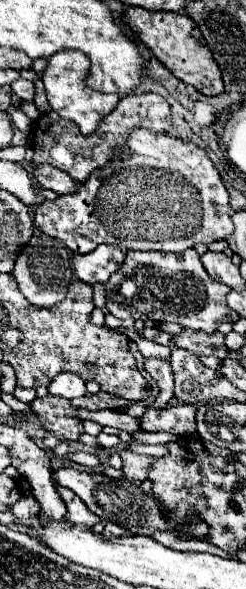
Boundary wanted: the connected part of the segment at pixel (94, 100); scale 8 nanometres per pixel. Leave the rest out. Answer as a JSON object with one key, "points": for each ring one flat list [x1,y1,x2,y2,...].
{"points":[[60,51,48,59,48,65,42,73,42,81,44,81,44,89,46,89,46,97,48,97,50,107,60,117,72,119,80,127,82,135,90,135,98,127,98,121,106,113,110,113,120,101,118,95,106,95,106,93,98,93,98,91,88,89,84,85,88,69,90,69,90,61,82,51]]}

